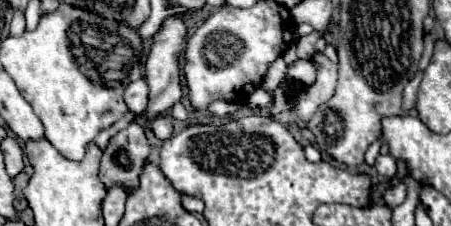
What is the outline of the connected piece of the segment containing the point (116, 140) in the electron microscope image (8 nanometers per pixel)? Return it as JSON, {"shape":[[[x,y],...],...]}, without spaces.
{"shape":[[[132,122],[128,128],[120,130],[108,144],[100,164],[100,182],[106,190],[114,186],[122,186],[126,194],[132,194],[138,188],[138,178],[146,158],[150,156],[150,140],[146,130]]]}

